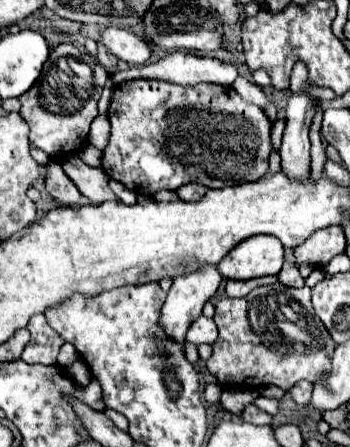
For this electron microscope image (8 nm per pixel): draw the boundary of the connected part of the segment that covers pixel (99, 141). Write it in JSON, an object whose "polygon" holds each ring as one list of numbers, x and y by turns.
{"polygon":[[97,116,91,124,89,144,103,150,107,146,107,142,109,142,109,118,107,116]]}

